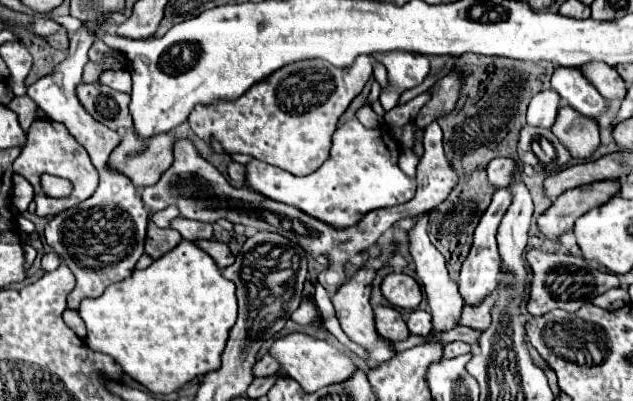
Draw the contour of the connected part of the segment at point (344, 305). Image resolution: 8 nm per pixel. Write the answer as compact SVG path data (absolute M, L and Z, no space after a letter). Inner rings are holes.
M391 241L391 243L387 243L387 245L377 245L377 247L379 247L379 255L377 255L377 257L369 257L369 259L363 263L363 267L361 267L353 277L349 277L349 279L339 287L339 291L331 297L331 301L333 301L333 305L335 305L337 319L339 319L339 323L341 323L341 329L347 333L347 337L349 337L353 343L357 343L357 345L361 345L361 347L365 347L365 349L369 351L369 361L371 361L371 365L385 363L385 361L389 361L389 359L395 355L395 351L391 349L391 343L375 333L373 309L371 309L371 303L369 303L369 299L371 299L371 283L373 283L377 271L379 271L381 267L385 267L387 261L391 259L391 255L395 253L395 241Z

